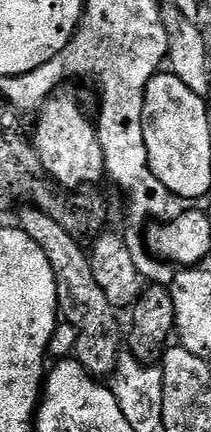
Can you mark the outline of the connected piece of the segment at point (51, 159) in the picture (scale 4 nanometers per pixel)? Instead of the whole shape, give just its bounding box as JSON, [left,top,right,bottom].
[36,92,105,190]

